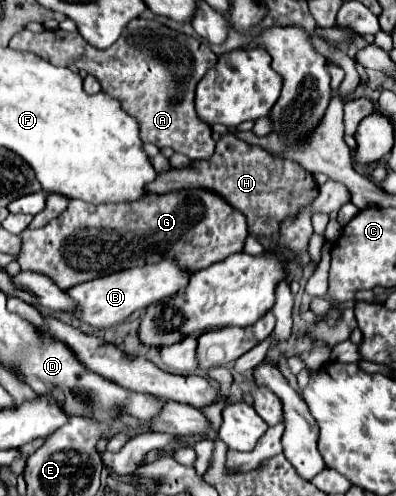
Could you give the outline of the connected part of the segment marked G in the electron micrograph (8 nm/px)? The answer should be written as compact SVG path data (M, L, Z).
M178 191L178 195L150 195L150 199L142 199L142 203L118 203L118 207L114 205L98 205L98 207L92 207L88 203L82 203L82 201L70 201L66 211L62 215L58 215L56 219L52 219L50 223L46 223L42 229L26 229L22 233L22 251L18 253L18 263L22 269L28 269L28 271L38 271L46 277L50 277L62 291L78 285L78 283L84 283L84 281L90 281L90 279L96 279L96 277L102 277L102 275L110 275L110 273L118 273L118 271L124 271L124 269L130 269L130 267L144 267L148 263L160 263L162 259L170 257L176 261L178 267L182 267L184 271L198 271L198 269L204 269L204 267L210 267L212 263L218 263L222 259L226 259L228 255L232 253L240 253L244 251L244 241L248 237L248 229L246 229L246 219L242 213L234 211L226 201L218 199L218 195L210 195L210 191Z

